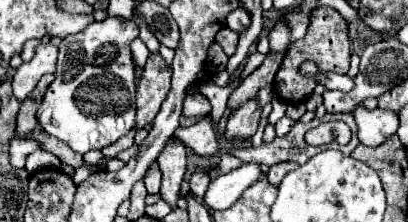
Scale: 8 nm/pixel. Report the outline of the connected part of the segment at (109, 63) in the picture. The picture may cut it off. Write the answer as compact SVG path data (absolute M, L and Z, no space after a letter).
M106 17L62 39L56 79L40 103L40 121L52 123L52 135L74 151L86 153L112 145L136 125L136 77L130 53L134 37L138 37L138 25L134 21L124 23Z

